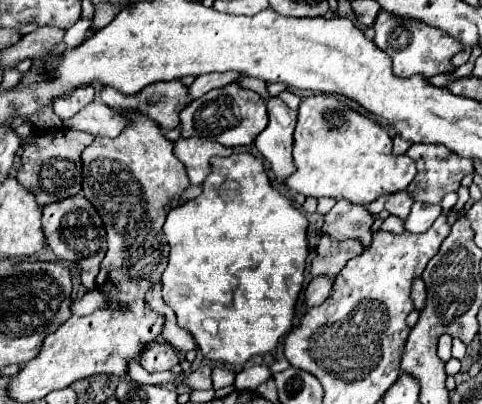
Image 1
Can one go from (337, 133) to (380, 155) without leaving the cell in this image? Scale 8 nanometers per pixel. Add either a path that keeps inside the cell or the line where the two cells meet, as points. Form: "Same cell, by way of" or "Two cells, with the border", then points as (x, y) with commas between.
Same cell, by way of (363, 159)

